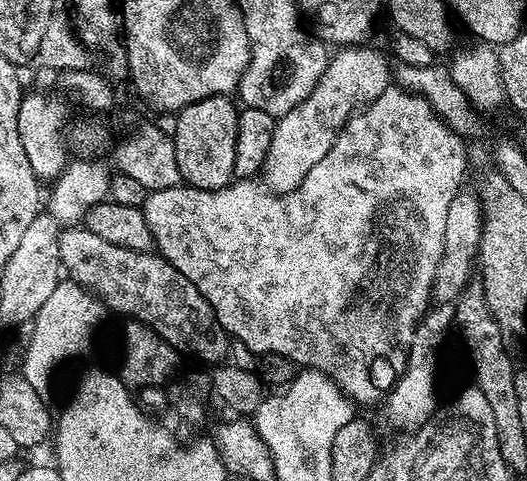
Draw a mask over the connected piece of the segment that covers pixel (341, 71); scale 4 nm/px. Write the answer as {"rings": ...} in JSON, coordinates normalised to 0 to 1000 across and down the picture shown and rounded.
{"rings":[[[693,89],[657,94],[641,100],[626,116],[624,135],[609,152],[590,198],[583,198],[583,206],[569,210],[564,220],[539,235],[535,243],[524,245],[522,283],[514,289],[514,314],[507,314],[499,353],[499,376],[509,391],[522,401],[550,401],[565,393],[575,380],[583,356],[590,356],[590,347],[598,347],[598,339],[605,339],[605,331],[613,331],[613,322],[620,322],[620,314],[628,314],[628,306],[639,295],[641,274],[662,254],[664,243],[672,241],[679,220],[727,198],[727,189],[742,175],[740,121],[732,119],[715,102],[698,102]]]}

